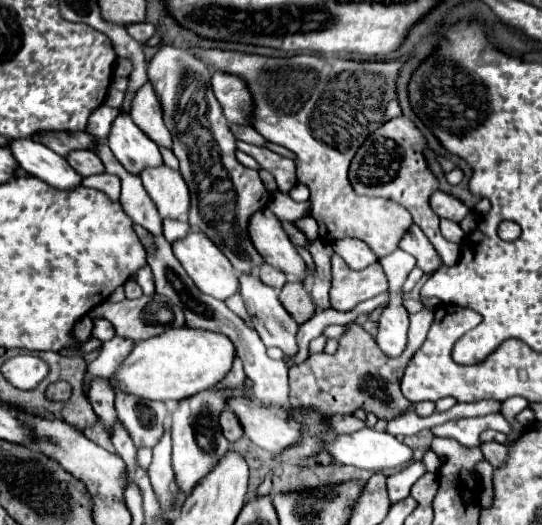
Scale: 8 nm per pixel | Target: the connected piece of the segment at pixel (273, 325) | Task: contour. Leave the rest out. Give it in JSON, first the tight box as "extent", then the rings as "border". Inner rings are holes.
{"extent":[240,273,298,357],"border":[[[254,273],[248,275],[240,275],[240,295],[244,299],[246,311],[252,317],[252,327],[256,329],[256,333],[260,335],[262,343],[266,347],[280,347],[284,351],[286,357],[292,357],[294,353],[298,353],[296,347],[296,331],[298,331],[298,323],[286,313],[286,309],[280,305],[278,301],[278,291],[264,285]]]}

